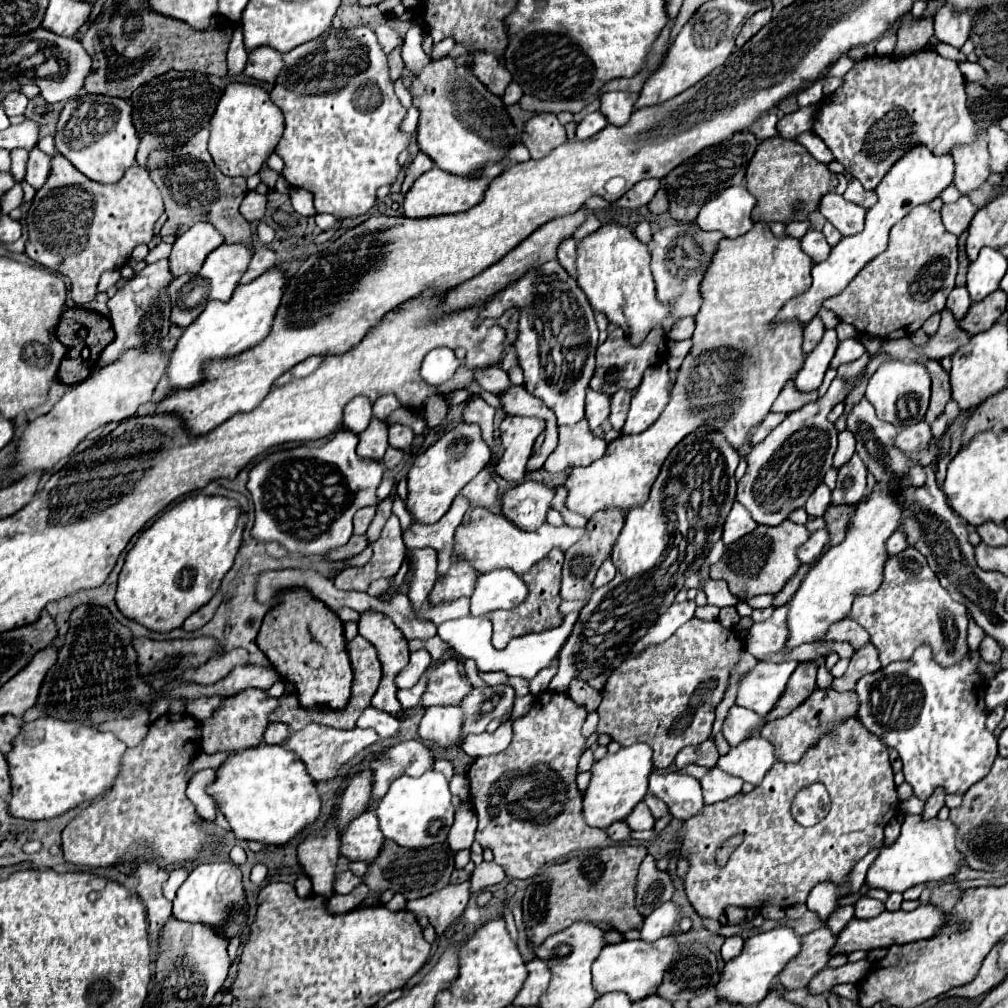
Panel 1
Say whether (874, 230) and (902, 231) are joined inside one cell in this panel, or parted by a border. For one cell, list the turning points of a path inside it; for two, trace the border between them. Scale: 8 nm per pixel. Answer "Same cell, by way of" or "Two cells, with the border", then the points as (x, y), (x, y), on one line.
Two cells, with the border (853, 281), (853, 278), (873, 258), (876, 258), (888, 248), (891, 228), (909, 214), (913, 208), (923, 204), (929, 205)

